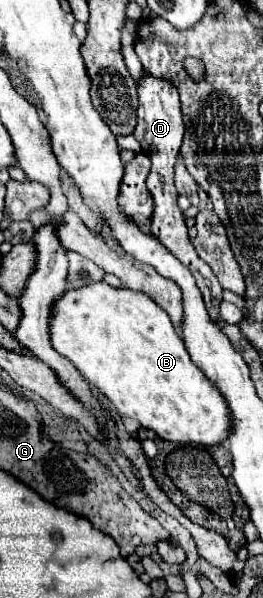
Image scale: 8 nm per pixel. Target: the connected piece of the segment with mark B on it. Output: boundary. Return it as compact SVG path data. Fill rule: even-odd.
M103 280L71 288L51 306L49 336L55 352L65 356L91 386L99 388L121 416L137 420L143 428L179 446L215 446L227 438L229 412L223 396L219 396L219 390L191 364L189 352L177 336L167 312L155 306L145 292L113 288Z

